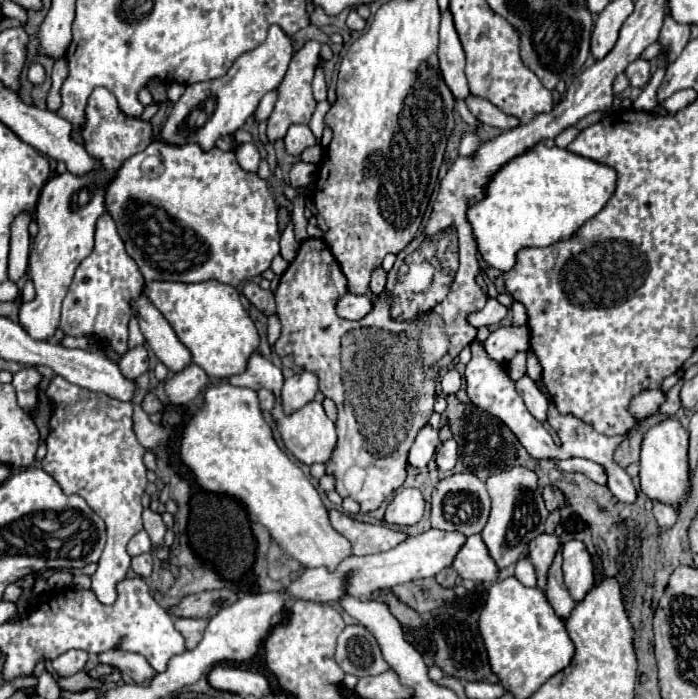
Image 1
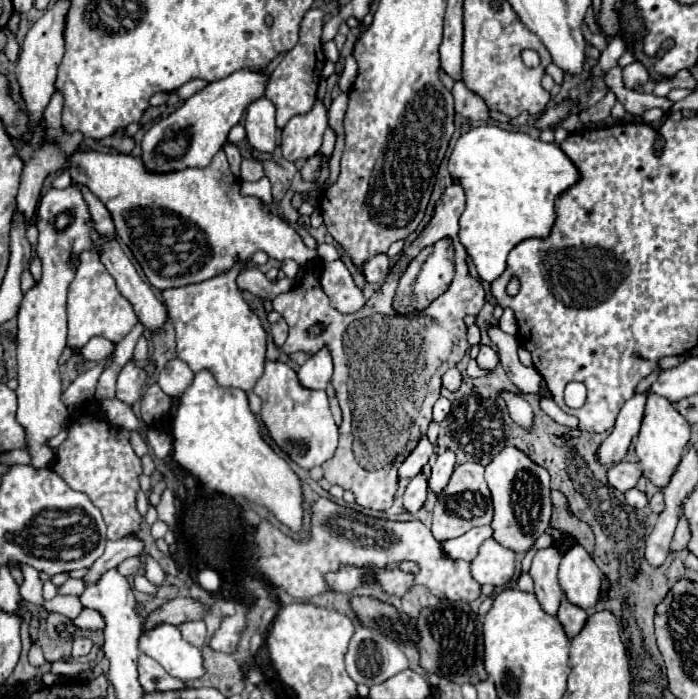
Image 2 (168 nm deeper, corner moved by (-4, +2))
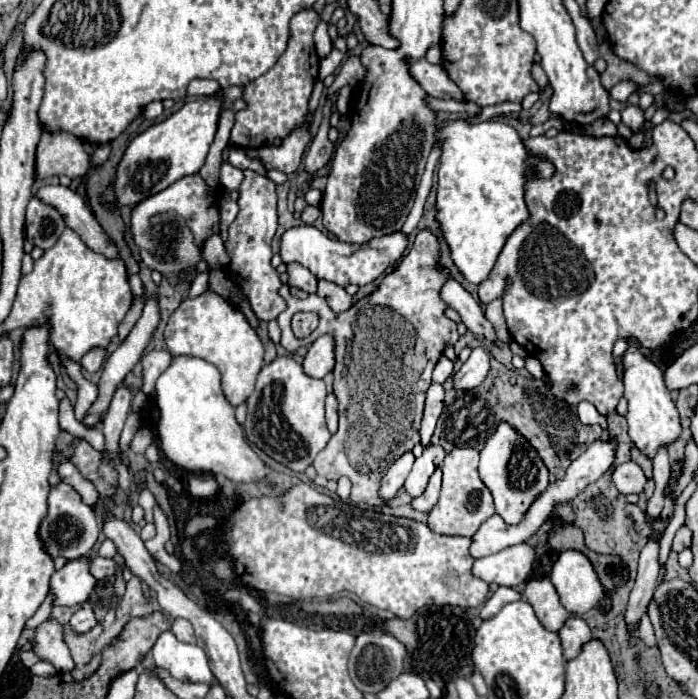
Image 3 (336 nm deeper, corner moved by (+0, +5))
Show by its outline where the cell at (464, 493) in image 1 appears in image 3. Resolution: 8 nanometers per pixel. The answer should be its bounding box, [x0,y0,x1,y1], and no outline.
[429,449,495,537]

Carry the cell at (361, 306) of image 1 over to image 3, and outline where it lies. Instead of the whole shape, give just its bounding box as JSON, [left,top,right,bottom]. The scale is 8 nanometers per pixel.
[317,279,353,313]

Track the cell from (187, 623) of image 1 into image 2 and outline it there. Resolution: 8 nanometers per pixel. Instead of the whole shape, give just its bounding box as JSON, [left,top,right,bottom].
[179,620,207,648]

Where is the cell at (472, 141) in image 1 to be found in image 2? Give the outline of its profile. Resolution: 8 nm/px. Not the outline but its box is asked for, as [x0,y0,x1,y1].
[449,124,579,282]

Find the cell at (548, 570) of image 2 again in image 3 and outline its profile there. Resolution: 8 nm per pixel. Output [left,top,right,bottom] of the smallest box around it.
[525,577,571,631]

